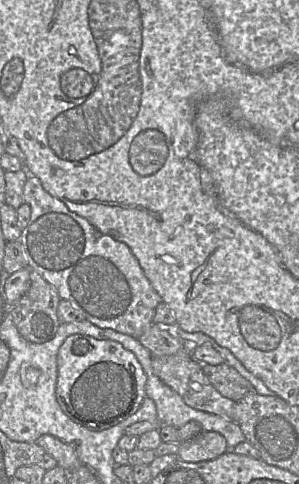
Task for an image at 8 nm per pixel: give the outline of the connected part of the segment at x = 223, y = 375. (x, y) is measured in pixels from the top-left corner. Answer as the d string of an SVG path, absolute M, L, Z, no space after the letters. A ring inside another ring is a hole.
M226 363L219 365L202 364L202 371L222 396L235 402L249 394L256 393L253 385L235 368Z

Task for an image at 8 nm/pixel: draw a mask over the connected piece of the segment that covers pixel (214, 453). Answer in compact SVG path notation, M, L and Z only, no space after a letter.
M202 431L194 438L182 441L177 455L185 462L201 462L217 458L227 450L223 435L215 431Z

